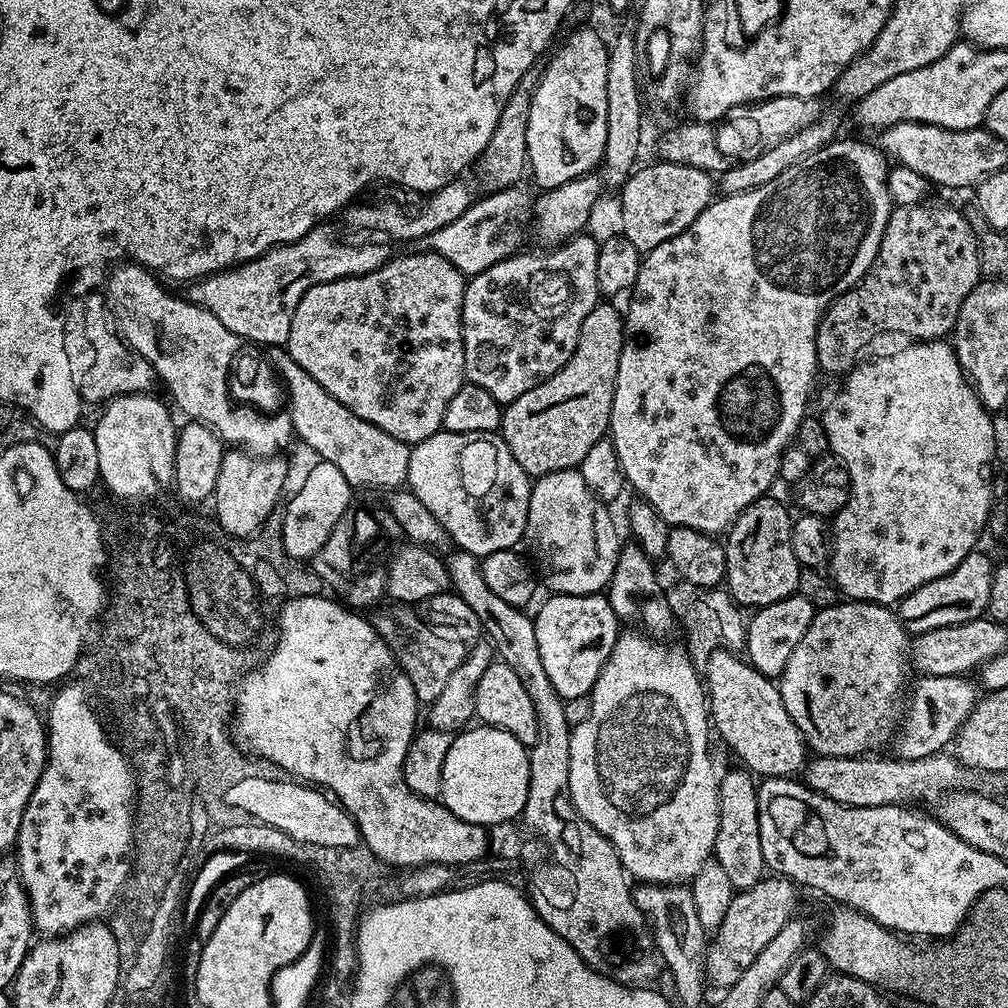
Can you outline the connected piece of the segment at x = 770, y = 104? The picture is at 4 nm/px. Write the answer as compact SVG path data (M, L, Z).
M779 96L762 100L759 104L743 104L731 108L727 116L715 125L718 150L722 150L722 154L732 162L753 160L766 150L774 150L778 142L786 142L786 138L817 120L822 114L820 103L815 96Z

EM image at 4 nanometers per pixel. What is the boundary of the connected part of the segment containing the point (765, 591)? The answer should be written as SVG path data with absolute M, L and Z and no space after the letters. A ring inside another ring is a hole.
M765 494L746 506L728 529L723 541L726 558L724 579L726 590L737 605L748 610L765 608L799 589L802 565L791 546L793 521L793 514L788 513L782 501L775 500L772 494Z

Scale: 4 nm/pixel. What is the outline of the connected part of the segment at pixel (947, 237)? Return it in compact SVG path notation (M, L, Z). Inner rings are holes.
M921 202L919 204L906 204L893 207L892 216L888 220L886 230L882 234L882 242L878 246L878 254L874 258L870 270L853 288L846 290L840 296L836 297L836 299L832 301L832 305L825 310L824 316L820 319L820 325L816 327L816 363L821 373L840 372L839 374L847 374L851 372L861 359L860 351L862 351L875 336L880 336L883 332L905 332L906 335L912 336L908 338L915 338L917 341L922 341L938 340L947 337L947 332L949 335L949 333L955 329L956 319L962 310L962 302L966 302L966 294L970 294L970 290L974 290L974 286L979 284L982 279L979 246L976 242L975 234L971 232L971 228L967 225L966 218L963 217L959 207L951 208L948 204L928 203L929 202Z

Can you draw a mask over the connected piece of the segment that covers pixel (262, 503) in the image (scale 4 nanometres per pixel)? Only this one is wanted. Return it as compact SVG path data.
M243 450L225 451L222 466L218 470L218 482L214 493L216 504L215 523L232 538L253 537L267 520L267 516L281 503L285 495L284 483L288 463L283 455L253 456Z

